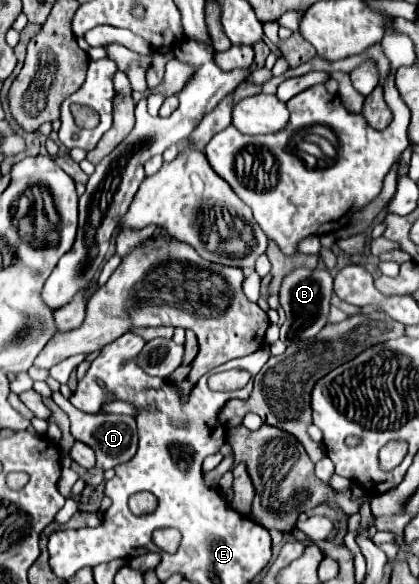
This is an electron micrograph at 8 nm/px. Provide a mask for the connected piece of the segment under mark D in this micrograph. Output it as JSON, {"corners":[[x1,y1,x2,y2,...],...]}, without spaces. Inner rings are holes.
{"corners":[[60,391,54,393,52,399,70,417,70,431,72,431,74,439,88,443,96,451,96,467,112,469,120,463,126,463,128,459,132,459,136,455,136,449,138,449,136,421,130,415,104,415,104,413,90,415,90,413,84,413,80,409,76,409,68,399,64,399]]}

